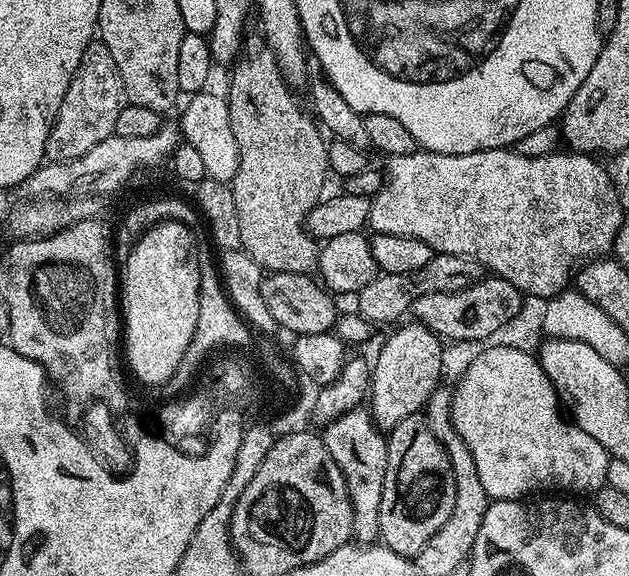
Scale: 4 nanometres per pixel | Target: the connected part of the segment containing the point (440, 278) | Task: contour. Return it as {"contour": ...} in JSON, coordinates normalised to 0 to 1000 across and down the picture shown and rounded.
{"contour":[[[693,438],[688,448],[682,448],[682,457],[677,462],[669,462],[669,469],[657,469],[657,476],[610,472],[598,479],[593,490],[587,490],[587,497],[580,497],[568,510],[568,521],[571,521],[568,542],[587,556],[591,564],[622,561],[626,564],[652,543],[653,526],[663,517],[669,517],[669,510],[739,503],[757,493],[760,486],[766,486],[769,477],[769,460],[758,457],[752,448]]]}

